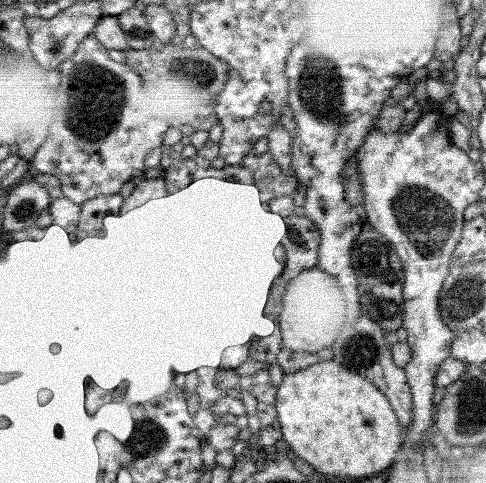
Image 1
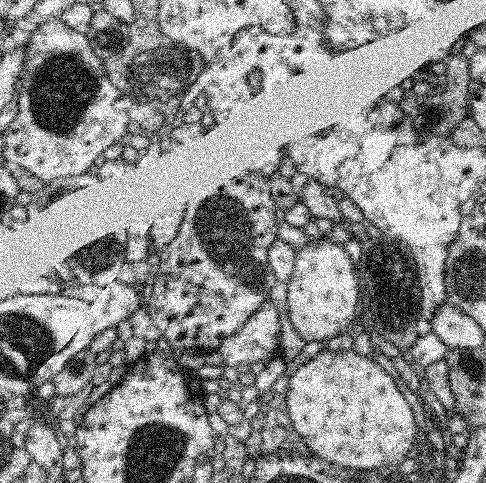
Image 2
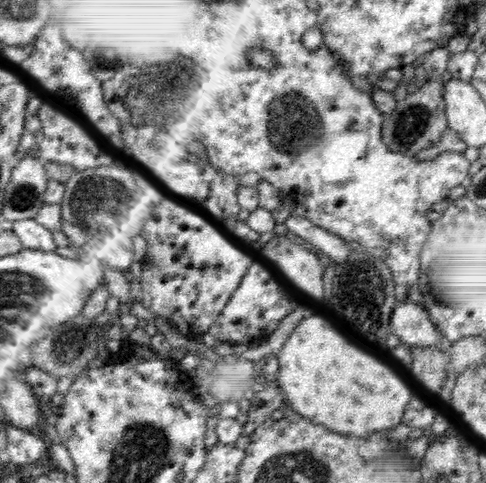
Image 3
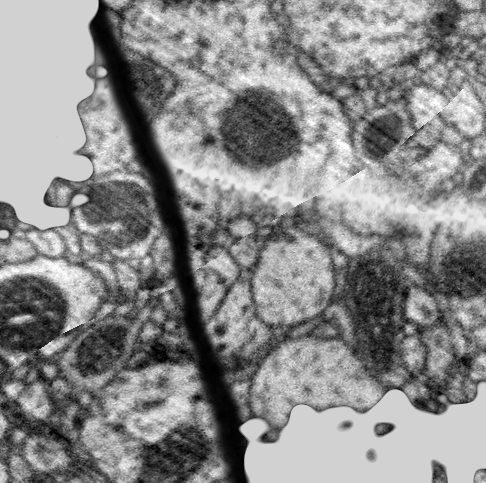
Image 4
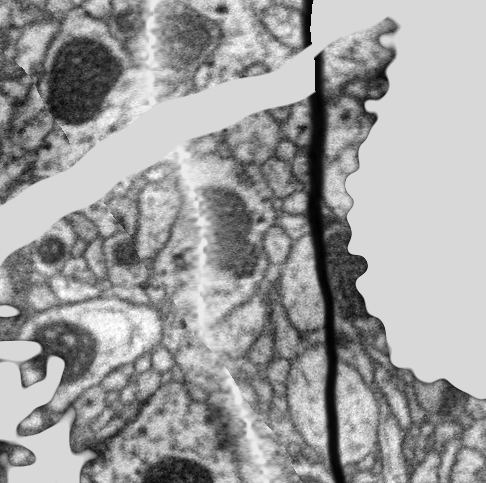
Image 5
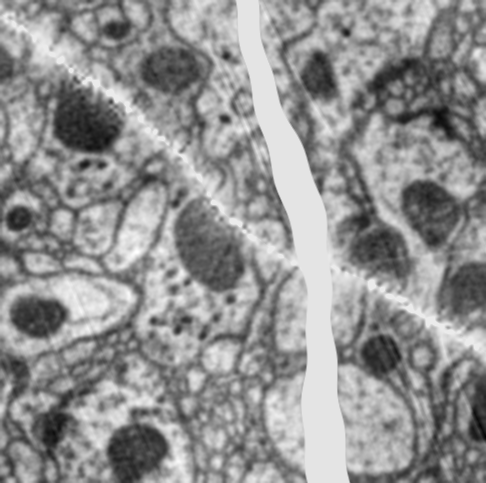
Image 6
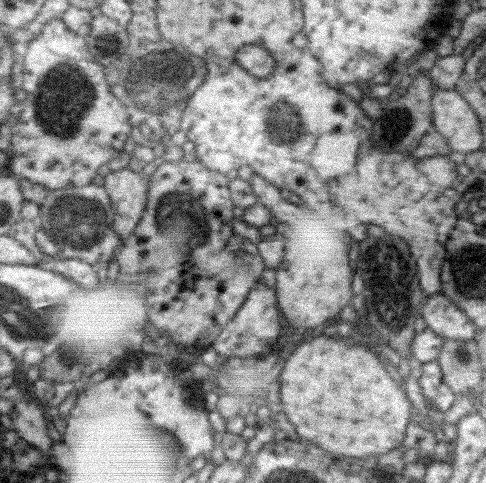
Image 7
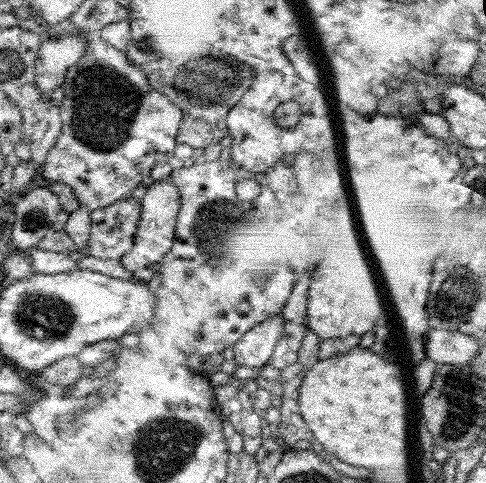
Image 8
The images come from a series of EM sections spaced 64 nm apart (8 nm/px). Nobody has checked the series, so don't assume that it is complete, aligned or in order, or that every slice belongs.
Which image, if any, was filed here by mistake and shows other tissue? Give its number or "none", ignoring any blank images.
none

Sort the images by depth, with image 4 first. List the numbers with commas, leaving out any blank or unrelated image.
4, 3, 7, 2, 5, 8, 6, 1

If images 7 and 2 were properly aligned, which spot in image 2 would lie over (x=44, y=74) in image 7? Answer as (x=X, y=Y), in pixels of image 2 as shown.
(x=40, y=67)

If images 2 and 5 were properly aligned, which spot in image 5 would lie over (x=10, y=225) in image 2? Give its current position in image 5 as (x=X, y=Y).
(x=69, y=273)

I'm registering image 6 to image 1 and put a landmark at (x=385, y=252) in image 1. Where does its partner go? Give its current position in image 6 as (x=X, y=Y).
(x=392, y=244)

